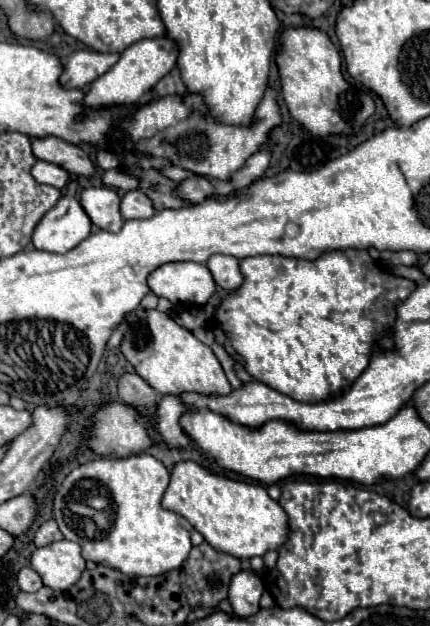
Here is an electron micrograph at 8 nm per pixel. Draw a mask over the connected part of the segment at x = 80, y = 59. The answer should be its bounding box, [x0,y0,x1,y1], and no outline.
[60,50,120,88]

